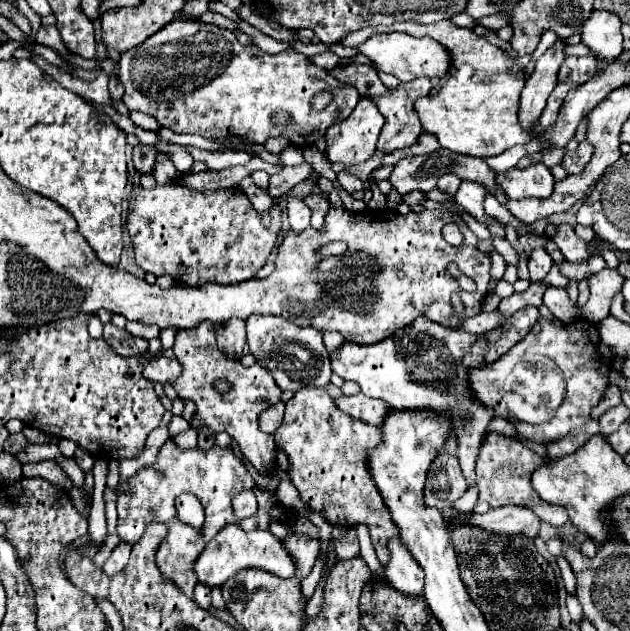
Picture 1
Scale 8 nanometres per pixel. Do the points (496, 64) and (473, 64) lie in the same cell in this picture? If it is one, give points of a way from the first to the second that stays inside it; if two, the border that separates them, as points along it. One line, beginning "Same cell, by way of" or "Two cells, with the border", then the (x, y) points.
Same cell, by way of (484, 64)

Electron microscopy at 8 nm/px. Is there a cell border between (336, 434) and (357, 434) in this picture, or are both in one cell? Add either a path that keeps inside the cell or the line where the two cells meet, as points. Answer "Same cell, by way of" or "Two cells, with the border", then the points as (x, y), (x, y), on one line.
Same cell, by way of (347, 435)

